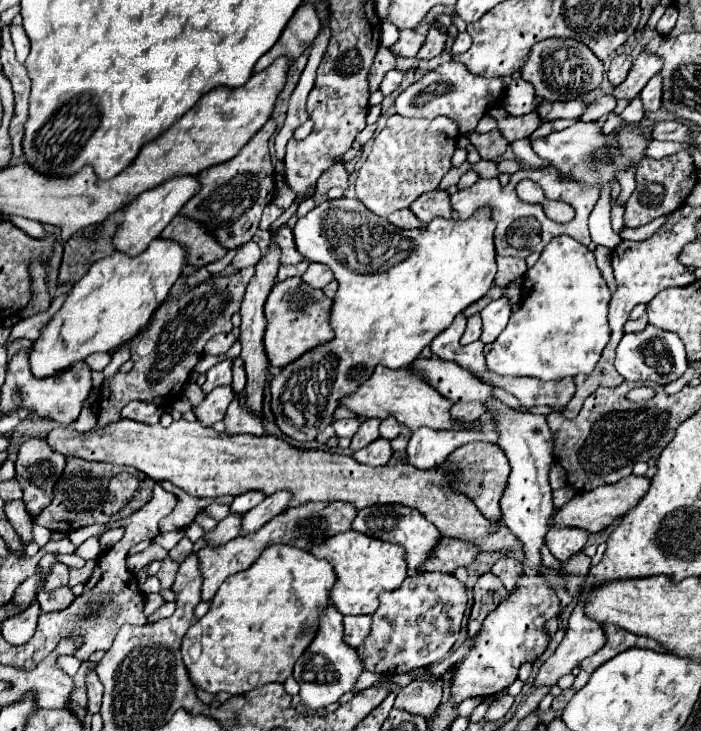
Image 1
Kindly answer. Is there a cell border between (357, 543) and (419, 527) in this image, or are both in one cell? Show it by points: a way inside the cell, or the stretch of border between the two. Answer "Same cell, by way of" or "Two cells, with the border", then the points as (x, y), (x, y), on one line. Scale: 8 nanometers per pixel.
Two cells, with the border (352, 529), (371, 538), (390, 542), (391, 544), (398, 544), (400, 547), (403, 547), (408, 569)

